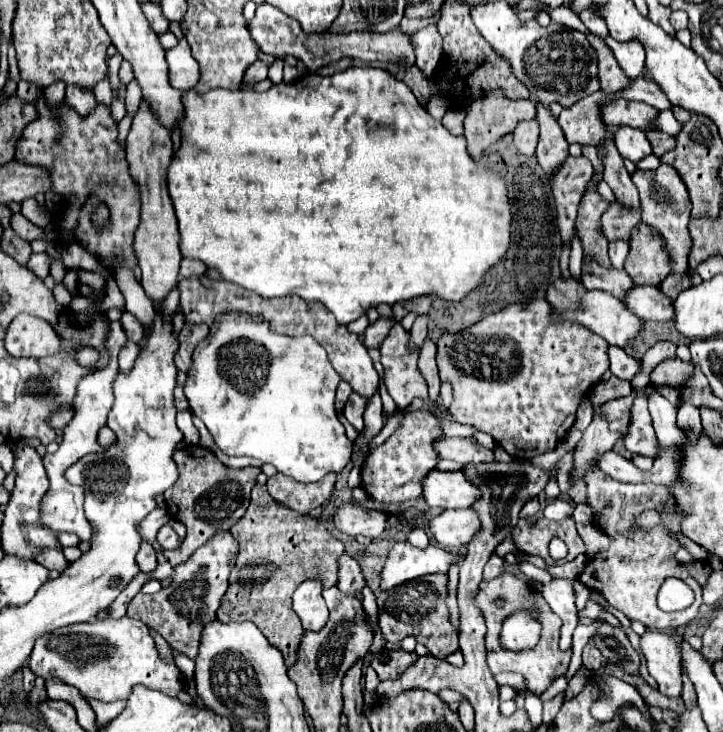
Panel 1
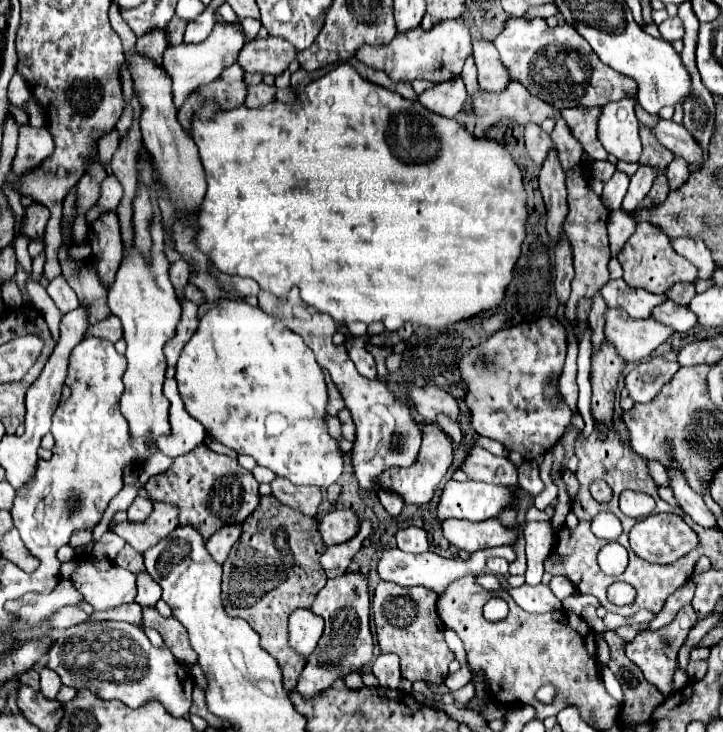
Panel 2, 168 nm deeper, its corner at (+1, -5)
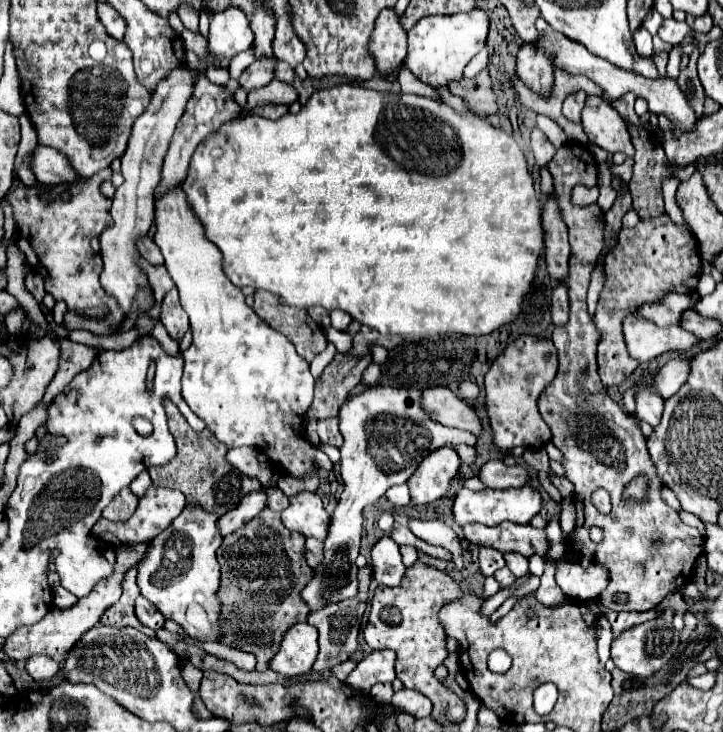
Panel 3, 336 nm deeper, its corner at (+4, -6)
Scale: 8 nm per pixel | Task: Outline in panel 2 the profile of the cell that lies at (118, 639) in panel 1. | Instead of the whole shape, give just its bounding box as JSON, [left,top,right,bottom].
[48,622,192,716]

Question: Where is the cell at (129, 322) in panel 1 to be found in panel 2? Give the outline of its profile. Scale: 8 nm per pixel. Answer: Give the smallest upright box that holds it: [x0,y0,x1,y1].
[84,316,122,342]

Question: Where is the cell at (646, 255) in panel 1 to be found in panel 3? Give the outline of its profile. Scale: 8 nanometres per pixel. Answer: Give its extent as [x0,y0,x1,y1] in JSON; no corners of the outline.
[593,213,701,389]

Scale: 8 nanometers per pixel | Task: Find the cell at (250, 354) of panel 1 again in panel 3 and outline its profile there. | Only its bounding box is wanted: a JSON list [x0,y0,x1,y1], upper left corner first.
[153,185,331,479]

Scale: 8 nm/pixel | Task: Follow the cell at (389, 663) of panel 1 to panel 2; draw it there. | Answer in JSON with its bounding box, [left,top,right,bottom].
[372,654,400,688]

